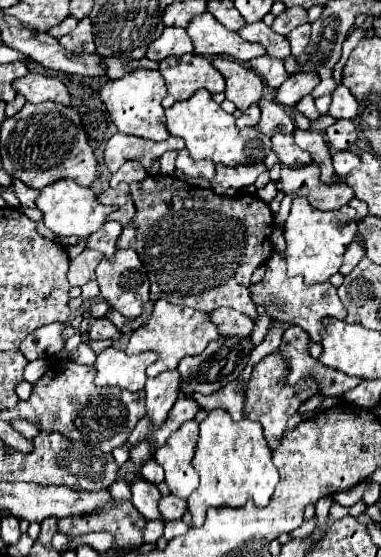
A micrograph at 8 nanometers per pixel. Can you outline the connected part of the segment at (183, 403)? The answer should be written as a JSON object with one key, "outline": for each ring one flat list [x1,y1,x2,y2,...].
{"outline":[[180,397,176,401,176,405,172,407,172,413,168,415,168,421,164,423,164,429,160,429,160,433,152,433,152,437,156,437,156,447,164,445,164,441,170,437,170,433,174,433,184,421,194,419,194,415,198,411,200,411,200,405,192,397]]}

